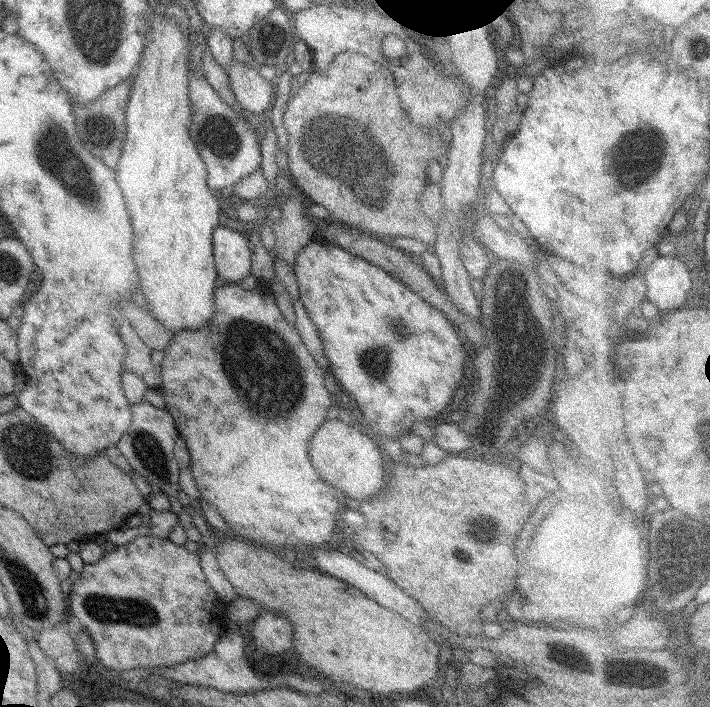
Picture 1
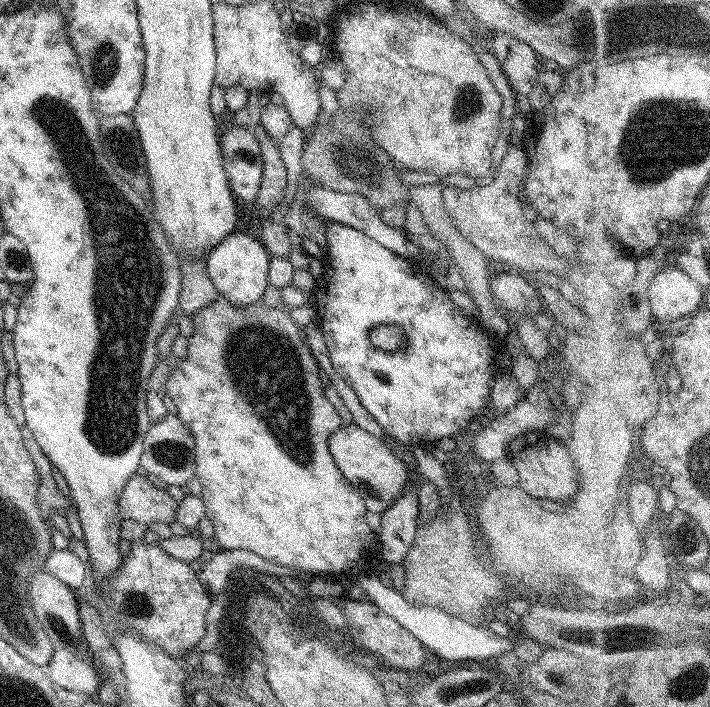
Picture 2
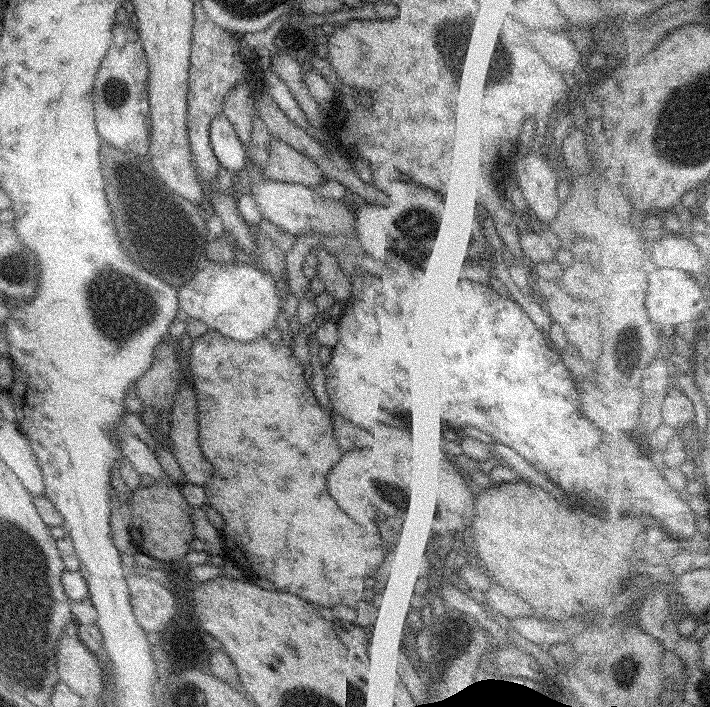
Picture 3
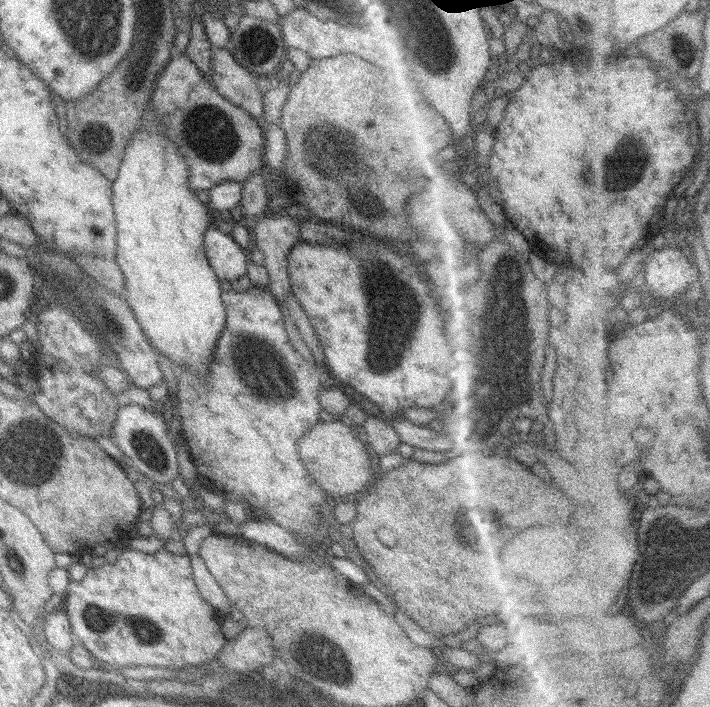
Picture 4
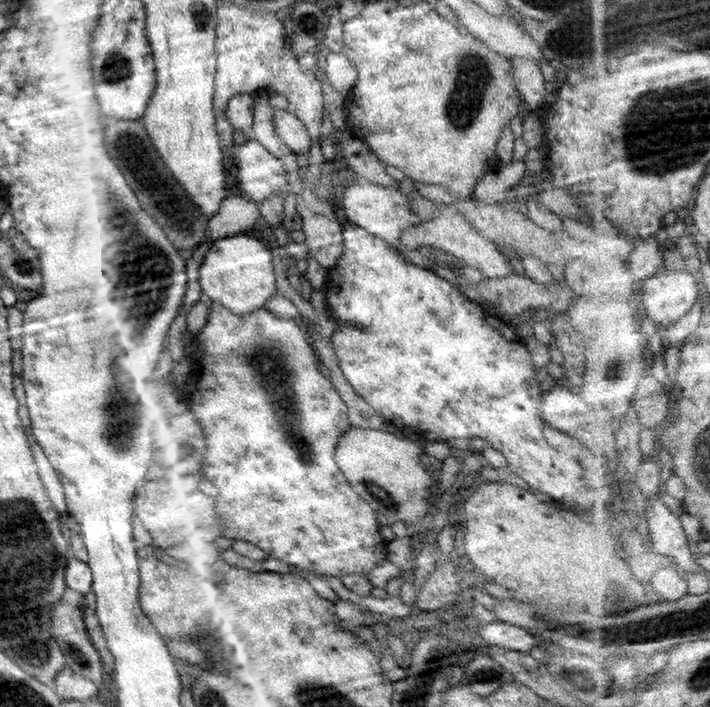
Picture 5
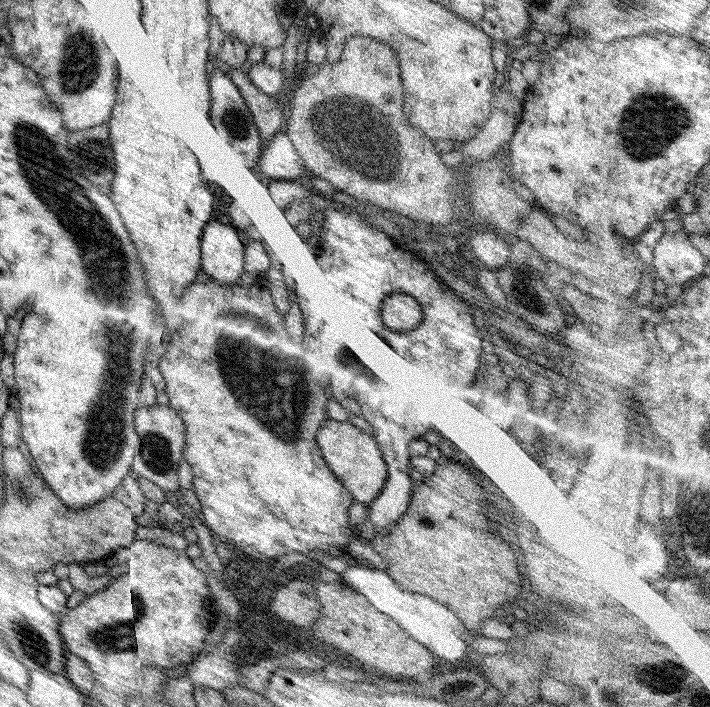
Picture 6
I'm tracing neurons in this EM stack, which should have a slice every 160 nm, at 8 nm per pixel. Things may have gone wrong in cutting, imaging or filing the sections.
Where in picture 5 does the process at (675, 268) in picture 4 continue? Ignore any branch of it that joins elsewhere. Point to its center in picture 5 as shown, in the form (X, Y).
(668, 296)

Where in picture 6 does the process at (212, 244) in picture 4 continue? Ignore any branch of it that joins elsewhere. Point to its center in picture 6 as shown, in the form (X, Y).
(222, 248)

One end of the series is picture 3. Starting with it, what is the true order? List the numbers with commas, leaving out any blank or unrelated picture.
3, 5, 2, 6, 1, 4

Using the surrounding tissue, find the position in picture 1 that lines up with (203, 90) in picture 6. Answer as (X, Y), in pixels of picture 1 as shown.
(199, 116)

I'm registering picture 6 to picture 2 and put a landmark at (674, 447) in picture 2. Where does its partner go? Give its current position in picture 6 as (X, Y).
(684, 416)

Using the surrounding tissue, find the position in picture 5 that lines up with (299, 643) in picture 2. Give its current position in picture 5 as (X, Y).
(297, 637)

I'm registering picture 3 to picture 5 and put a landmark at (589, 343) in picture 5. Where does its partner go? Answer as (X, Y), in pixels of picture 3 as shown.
(599, 336)

